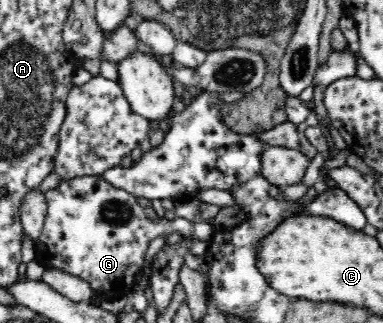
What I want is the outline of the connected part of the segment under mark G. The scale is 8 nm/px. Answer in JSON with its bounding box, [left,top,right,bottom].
[35,176,214,298]

